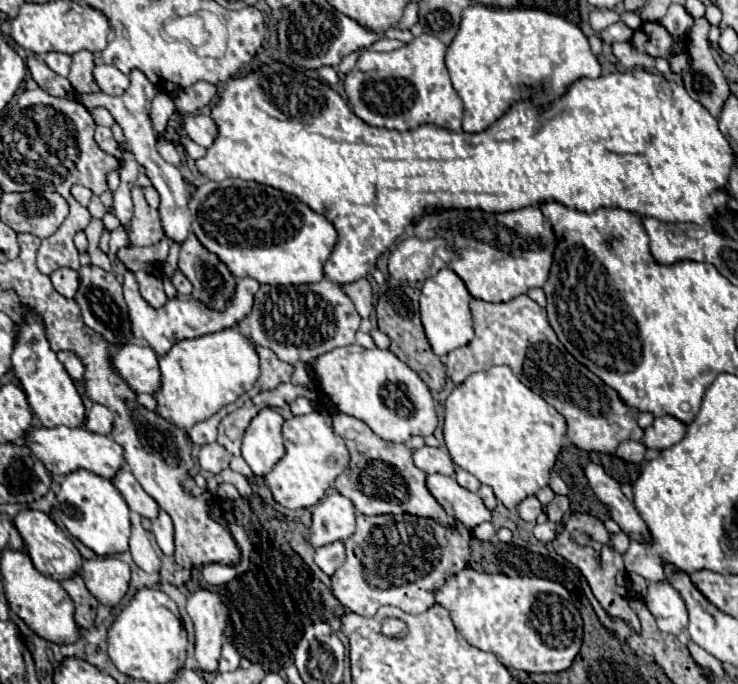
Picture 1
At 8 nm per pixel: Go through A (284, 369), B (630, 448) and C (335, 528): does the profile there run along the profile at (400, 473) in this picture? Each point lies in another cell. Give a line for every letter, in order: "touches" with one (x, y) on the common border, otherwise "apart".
A: apart
B: apart
C: touches (345, 497)

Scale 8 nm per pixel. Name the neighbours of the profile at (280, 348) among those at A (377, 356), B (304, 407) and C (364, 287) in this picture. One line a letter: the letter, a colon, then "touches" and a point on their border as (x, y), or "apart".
A: touches (323, 353)
B: apart
C: touches (351, 300)

